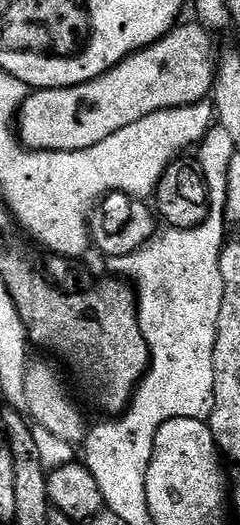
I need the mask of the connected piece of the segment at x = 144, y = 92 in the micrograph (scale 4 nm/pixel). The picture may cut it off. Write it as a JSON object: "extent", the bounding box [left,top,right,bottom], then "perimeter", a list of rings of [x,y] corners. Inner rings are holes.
{"extent":[16,24,218,151],"perimeter":[[[178,24],[166,37],[145,49],[140,49],[138,53],[132,53],[114,69],[108,69],[94,81],[66,89],[39,89],[30,92],[16,116],[16,131],[22,144],[30,151],[82,151],[83,148],[95,146],[109,135],[114,135],[115,131],[138,122],[152,112],[204,102],[213,92],[218,58],[215,55],[213,57],[214,34],[200,24],[192,24]]]}

